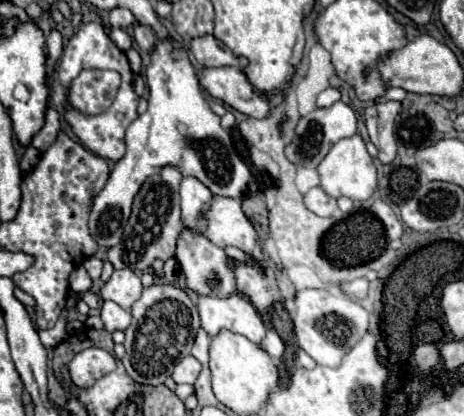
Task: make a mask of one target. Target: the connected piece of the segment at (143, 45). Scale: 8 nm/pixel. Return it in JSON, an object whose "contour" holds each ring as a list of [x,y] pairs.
{"contour":[[[136,25],[136,27],[134,27],[134,41],[138,43],[138,47],[140,47],[144,53],[152,53],[152,51],[154,51],[156,37],[154,37],[154,31],[152,31],[150,27]]]}

